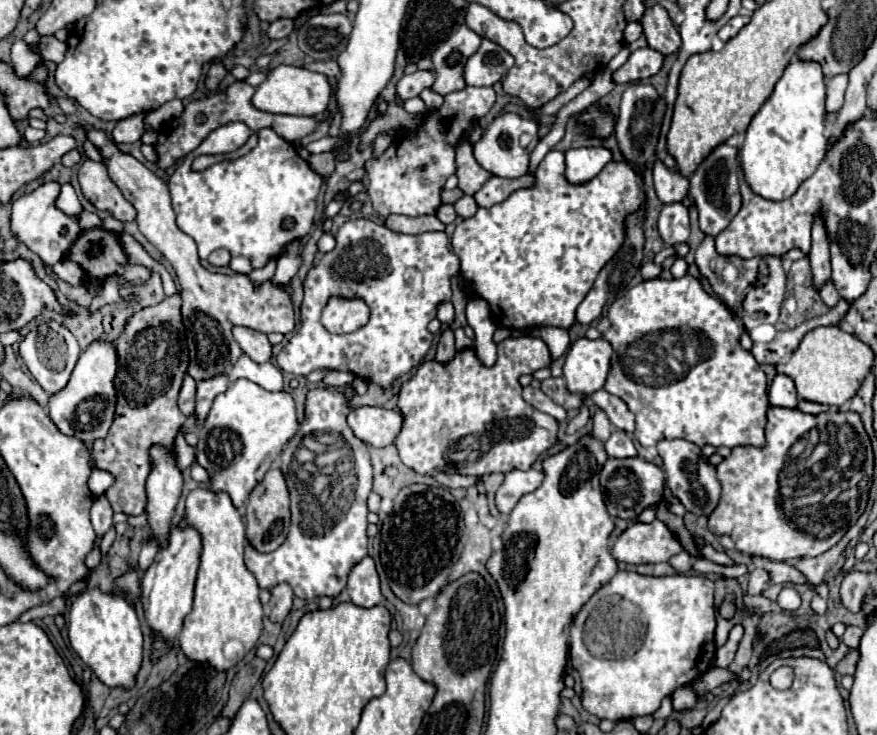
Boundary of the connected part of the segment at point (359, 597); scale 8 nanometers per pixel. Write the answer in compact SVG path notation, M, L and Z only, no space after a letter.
M369 556L353 568L347 582L347 592L351 596L351 602L361 608L373 608L383 602L383 594L379 590L379 576Z

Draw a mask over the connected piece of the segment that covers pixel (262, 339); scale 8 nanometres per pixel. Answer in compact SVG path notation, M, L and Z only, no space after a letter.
M233 326L233 338L239 344L239 348L243 350L243 354L247 354L251 360L269 362L271 344L263 332L257 332L257 330L251 330L245 326Z

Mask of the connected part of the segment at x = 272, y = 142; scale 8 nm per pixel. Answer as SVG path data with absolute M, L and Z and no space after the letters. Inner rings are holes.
M271 128L259 130L259 144L237 160L217 162L203 172L193 172L191 160L193 154L183 158L183 166L179 162L169 178L169 188L175 200L177 226L199 232L201 260L207 260L217 248L225 248L231 256L249 258L253 268L263 268L271 258L277 258L289 242L309 234L317 210L315 198L323 178L311 170L293 144L281 140ZM285 216L297 220L293 230L281 230Z

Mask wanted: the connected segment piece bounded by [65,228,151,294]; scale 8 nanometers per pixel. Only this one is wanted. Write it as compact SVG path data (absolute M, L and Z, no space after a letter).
M91 228L91 230L83 230L79 234L79 238L69 246L69 250L65 252L65 260L71 260L75 264L79 264L85 272L85 286L91 294L95 294L95 288L105 284L107 278L113 278L113 276L119 276L121 278L121 288L133 288L133 286L143 286L149 276L151 276L151 270L145 268L145 266L139 266L139 264L131 264L127 254L123 252L121 248L121 242L119 238L113 234L113 232L107 232L103 228Z

